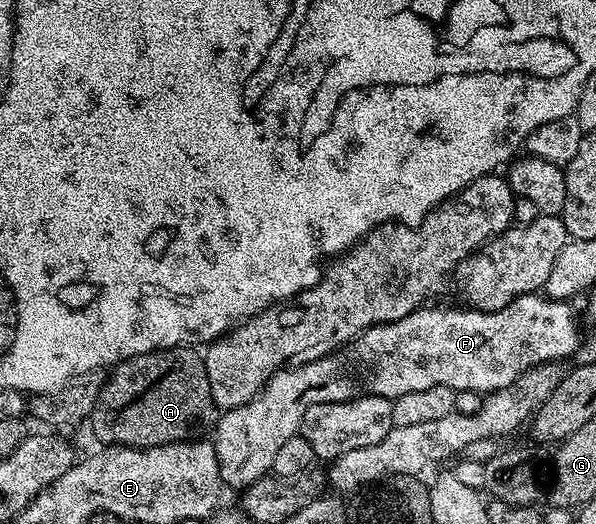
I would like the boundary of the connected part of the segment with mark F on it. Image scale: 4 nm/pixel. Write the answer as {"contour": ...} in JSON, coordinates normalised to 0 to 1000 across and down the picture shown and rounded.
{"contour":[[[898,557],[872,565],[837,592],[710,588],[678,603],[678,611],[617,626],[594,651],[582,653],[572,668],[463,708],[448,721],[446,739],[428,760],[416,763],[416,771],[378,784],[356,823],[374,922],[384,933],[388,927],[394,939],[404,939],[430,916],[448,910],[460,895],[463,863],[470,863],[471,851],[490,830],[505,823],[510,786],[530,771],[582,767],[611,752],[659,763],[685,748],[705,748],[727,737],[750,737],[765,748],[790,744],[814,756],[856,737],[893,702],[941,693],[941,683],[961,685],[973,666],[973,651],[963,599],[953,586],[950,576],[918,573],[908,559]]]}

